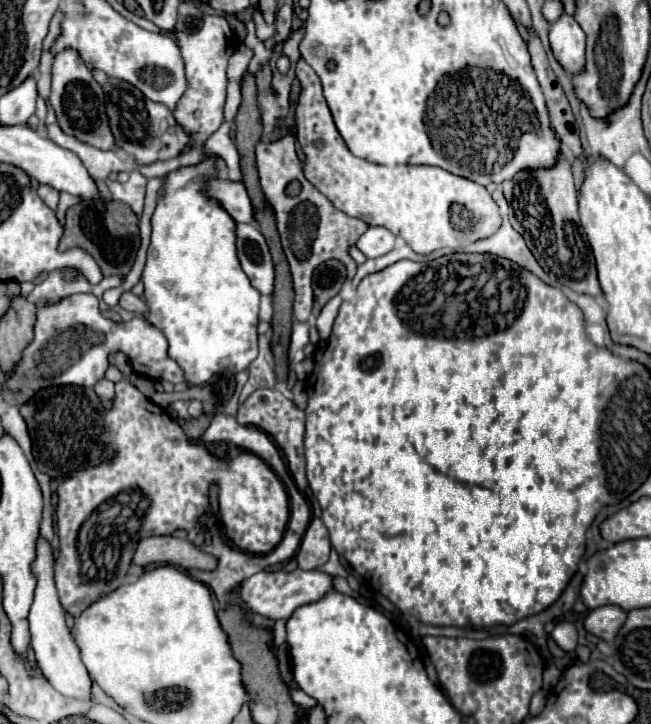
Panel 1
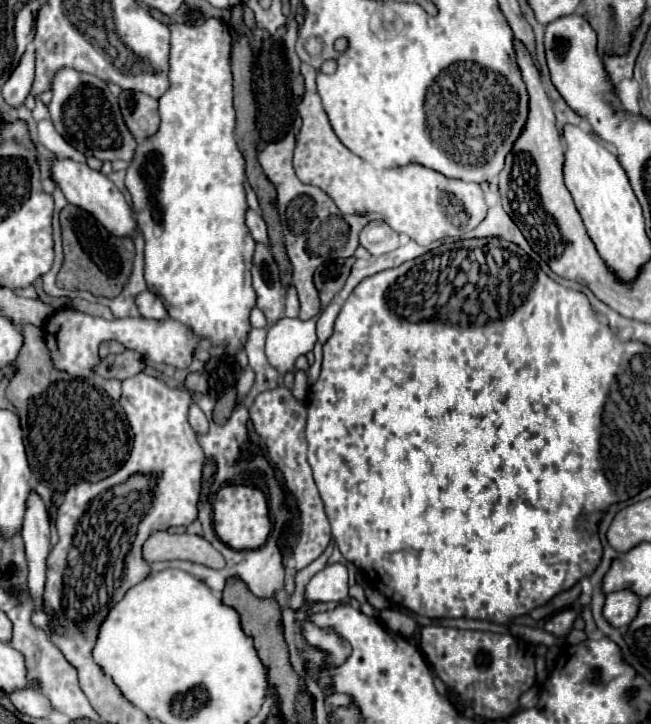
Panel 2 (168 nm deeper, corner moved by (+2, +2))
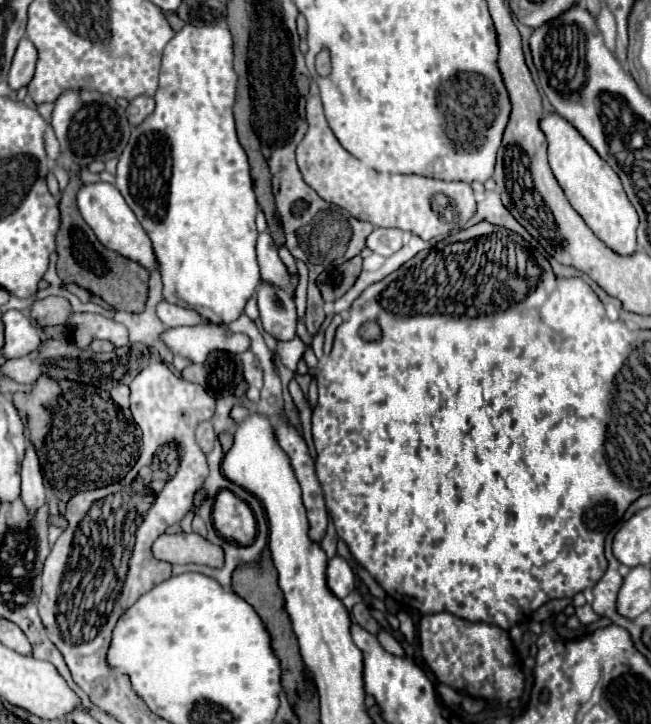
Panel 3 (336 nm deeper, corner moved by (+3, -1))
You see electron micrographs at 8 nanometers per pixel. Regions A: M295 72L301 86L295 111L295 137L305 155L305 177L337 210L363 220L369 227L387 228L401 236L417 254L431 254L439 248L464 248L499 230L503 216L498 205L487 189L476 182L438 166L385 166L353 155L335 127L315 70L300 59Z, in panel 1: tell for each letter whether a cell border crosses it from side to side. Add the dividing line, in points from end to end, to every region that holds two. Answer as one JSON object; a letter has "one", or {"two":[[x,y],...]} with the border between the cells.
{"A":"one"}

